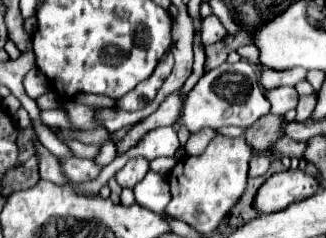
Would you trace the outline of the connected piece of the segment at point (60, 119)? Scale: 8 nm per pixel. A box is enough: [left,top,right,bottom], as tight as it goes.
[41,111,75,131]

